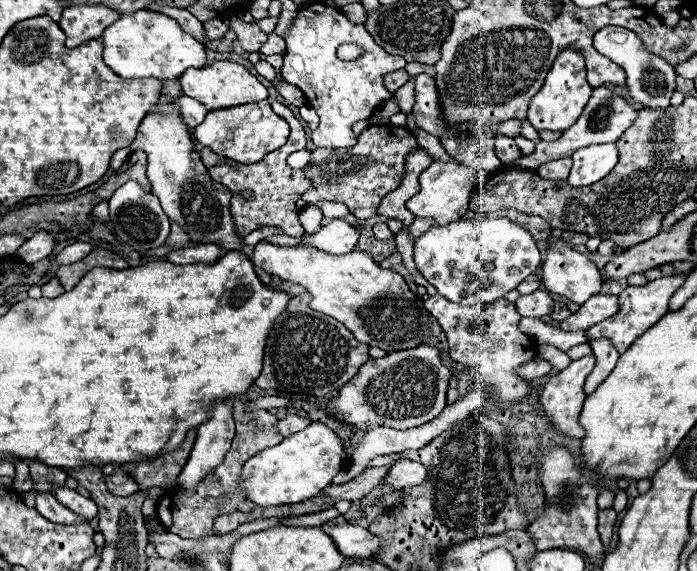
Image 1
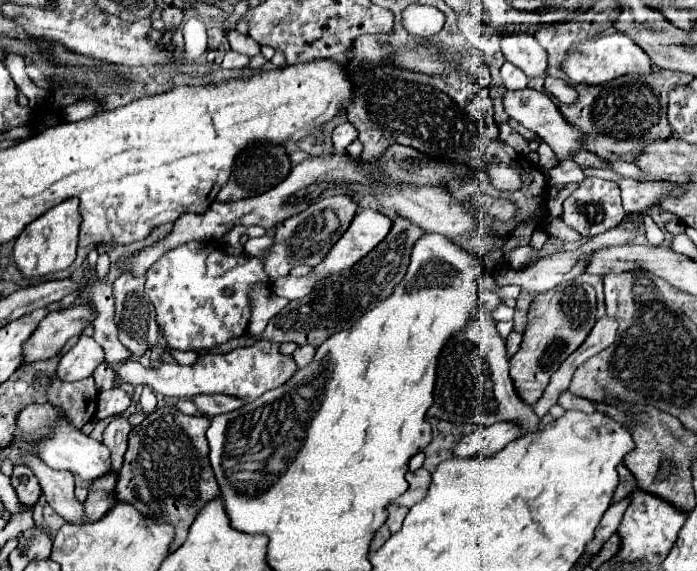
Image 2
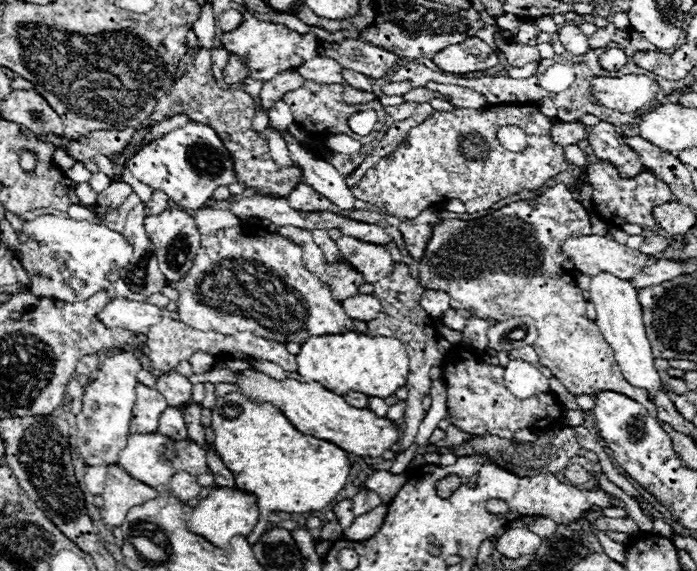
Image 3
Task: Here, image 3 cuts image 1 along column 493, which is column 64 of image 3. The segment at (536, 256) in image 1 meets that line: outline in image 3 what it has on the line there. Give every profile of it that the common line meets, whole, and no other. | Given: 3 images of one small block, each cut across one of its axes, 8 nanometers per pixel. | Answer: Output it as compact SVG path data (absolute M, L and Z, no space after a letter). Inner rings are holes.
M44 214L24 224L18 236L18 254L28 272L32 294L64 302L82 302L120 278L120 270L132 256L132 246L128 246L122 234L104 224Z

